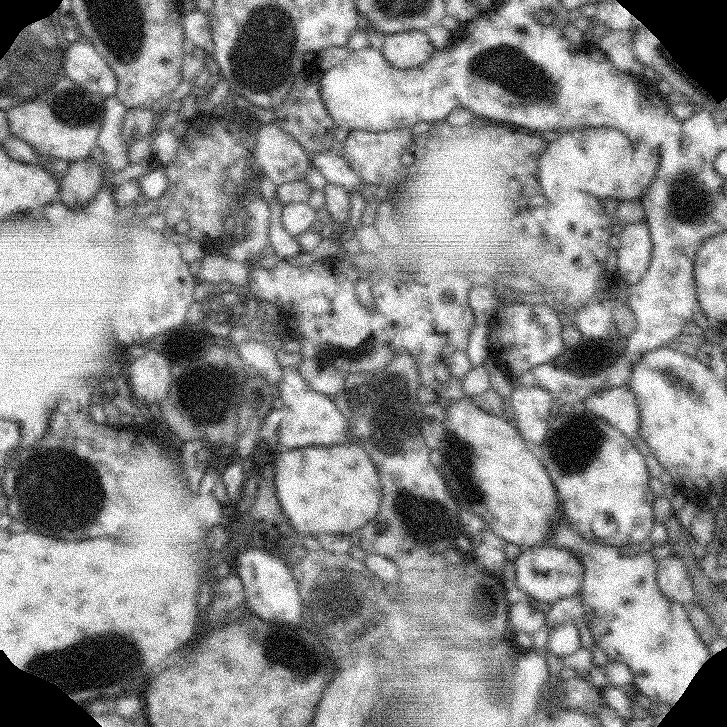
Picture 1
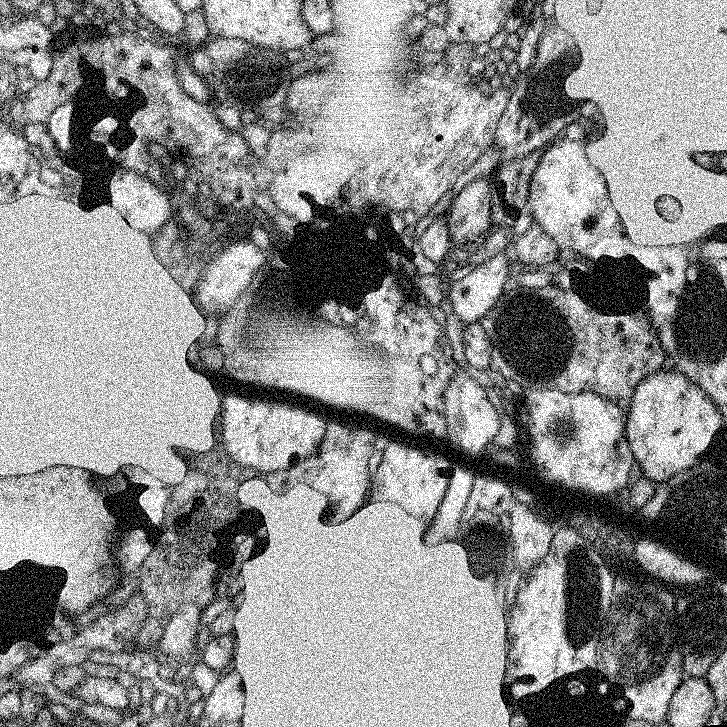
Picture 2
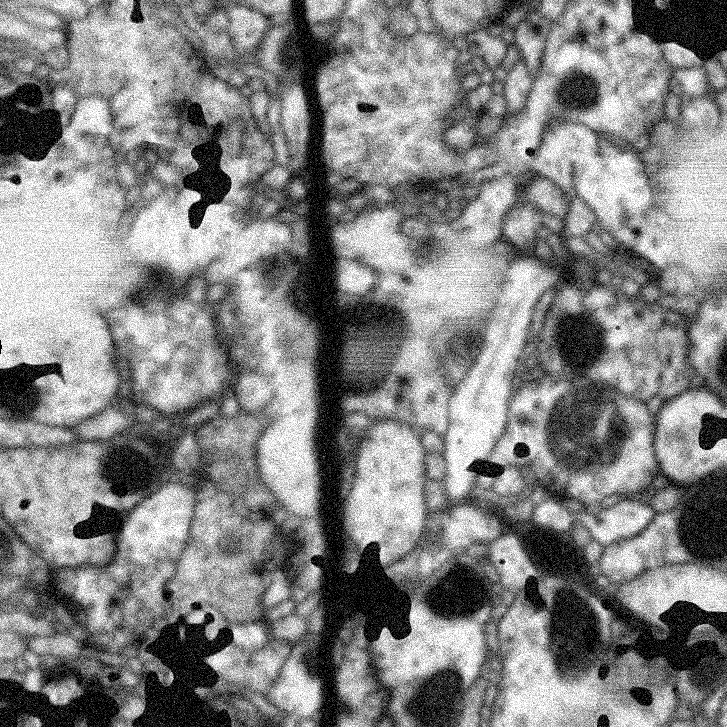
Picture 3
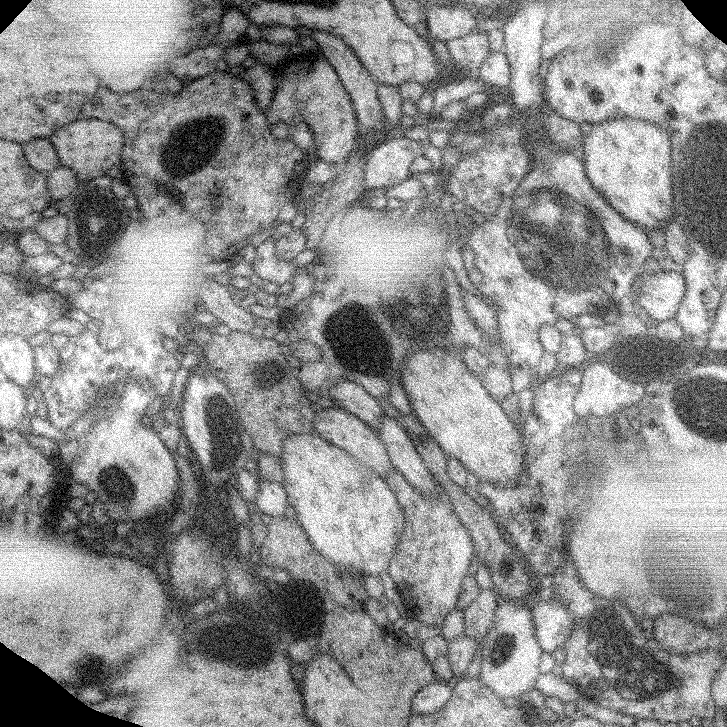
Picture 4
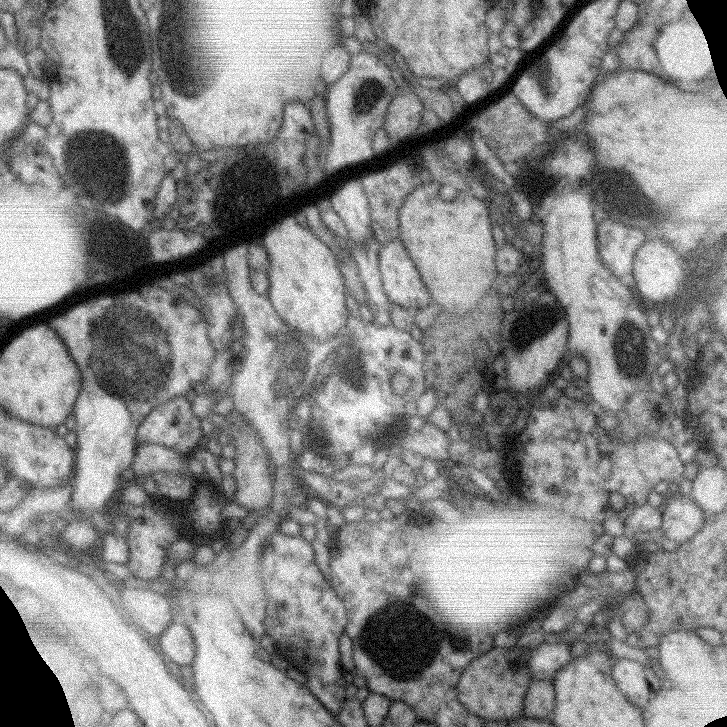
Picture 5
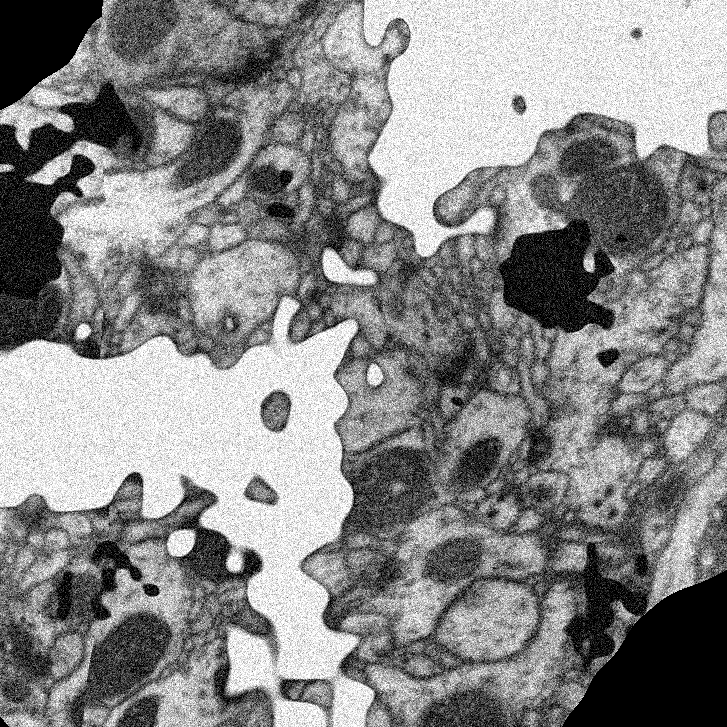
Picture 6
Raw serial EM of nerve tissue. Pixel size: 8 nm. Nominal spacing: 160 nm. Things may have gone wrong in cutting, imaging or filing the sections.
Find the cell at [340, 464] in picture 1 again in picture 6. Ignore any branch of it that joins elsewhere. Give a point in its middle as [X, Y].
[232, 294]

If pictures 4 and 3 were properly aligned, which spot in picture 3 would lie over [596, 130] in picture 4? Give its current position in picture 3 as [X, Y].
[696, 397]

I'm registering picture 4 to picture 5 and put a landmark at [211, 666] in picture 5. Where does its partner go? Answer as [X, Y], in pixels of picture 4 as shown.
[363, 2]

